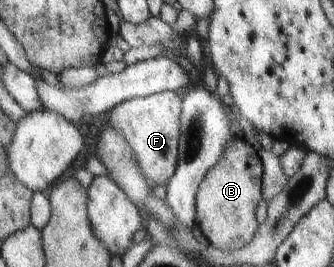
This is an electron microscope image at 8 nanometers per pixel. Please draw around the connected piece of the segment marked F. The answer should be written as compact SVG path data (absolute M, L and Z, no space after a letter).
M165 91L145 98L124 100L122 104L114 106L108 112L108 123L130 144L146 176L146 182L152 188L166 187L176 175L179 166L180 136L182 136L183 104L183 98L176 92Z

